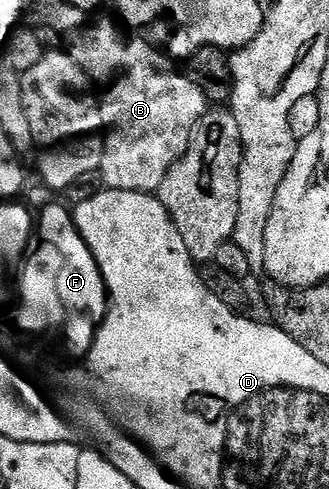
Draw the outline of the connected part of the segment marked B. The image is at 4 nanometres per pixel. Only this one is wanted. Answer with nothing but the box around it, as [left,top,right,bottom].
[95,33,210,193]

